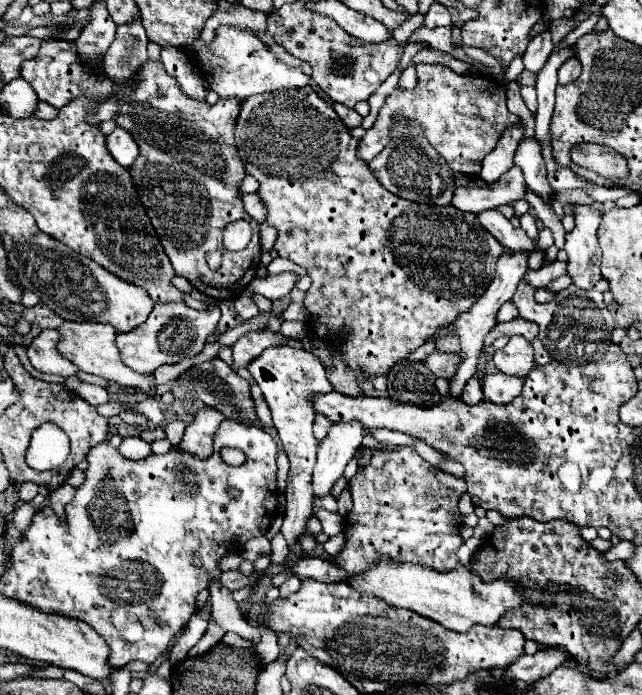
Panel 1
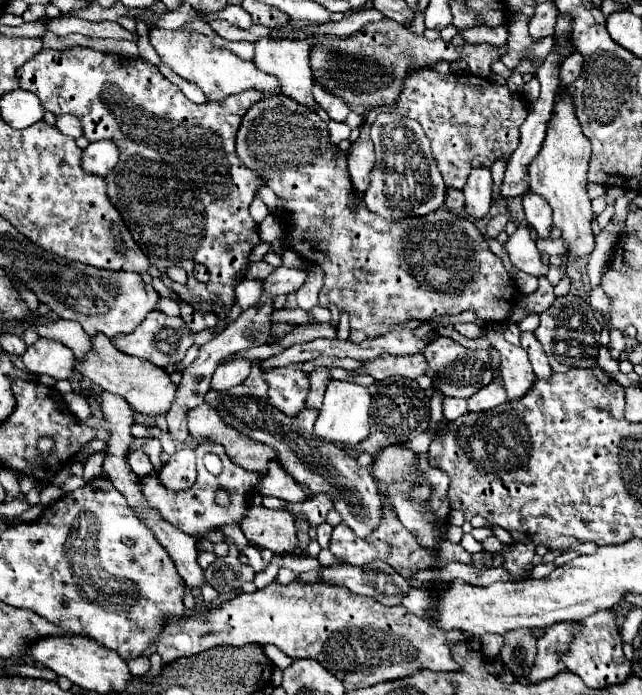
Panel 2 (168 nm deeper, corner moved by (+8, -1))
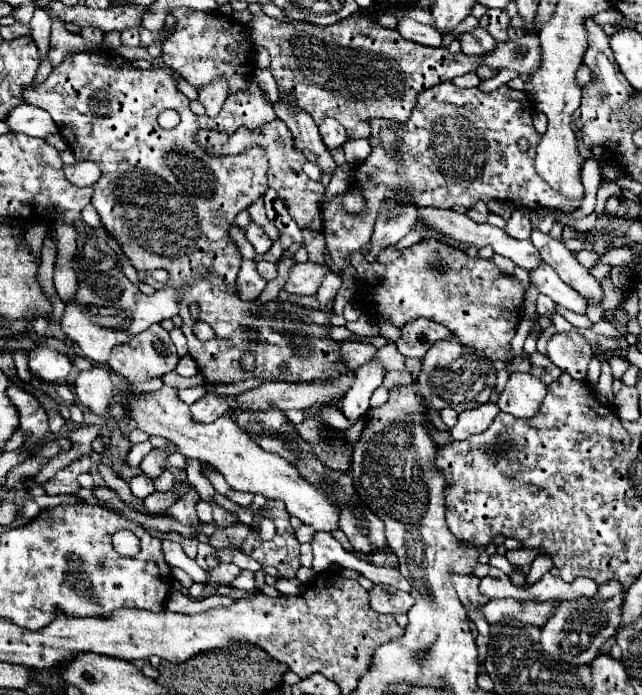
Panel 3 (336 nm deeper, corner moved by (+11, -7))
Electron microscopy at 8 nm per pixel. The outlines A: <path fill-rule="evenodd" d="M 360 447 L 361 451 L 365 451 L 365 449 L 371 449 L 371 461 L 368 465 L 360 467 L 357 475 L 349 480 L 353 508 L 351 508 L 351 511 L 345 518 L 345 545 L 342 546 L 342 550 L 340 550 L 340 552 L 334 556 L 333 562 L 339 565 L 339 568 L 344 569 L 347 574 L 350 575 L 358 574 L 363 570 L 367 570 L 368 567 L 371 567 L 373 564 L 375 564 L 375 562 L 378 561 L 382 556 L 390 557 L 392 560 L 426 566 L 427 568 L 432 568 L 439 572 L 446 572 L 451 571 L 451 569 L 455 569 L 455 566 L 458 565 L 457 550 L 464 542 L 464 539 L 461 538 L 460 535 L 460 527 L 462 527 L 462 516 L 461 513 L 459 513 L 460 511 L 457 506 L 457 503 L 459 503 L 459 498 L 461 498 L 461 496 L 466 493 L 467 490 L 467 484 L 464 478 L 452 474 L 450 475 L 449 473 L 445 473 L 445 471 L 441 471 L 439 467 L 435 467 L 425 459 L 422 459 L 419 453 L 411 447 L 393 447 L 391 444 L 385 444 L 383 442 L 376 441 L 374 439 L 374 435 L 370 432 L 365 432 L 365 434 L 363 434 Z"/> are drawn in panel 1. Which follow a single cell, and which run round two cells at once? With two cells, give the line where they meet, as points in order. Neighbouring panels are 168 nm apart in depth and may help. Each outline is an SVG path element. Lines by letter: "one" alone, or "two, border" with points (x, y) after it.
A: one

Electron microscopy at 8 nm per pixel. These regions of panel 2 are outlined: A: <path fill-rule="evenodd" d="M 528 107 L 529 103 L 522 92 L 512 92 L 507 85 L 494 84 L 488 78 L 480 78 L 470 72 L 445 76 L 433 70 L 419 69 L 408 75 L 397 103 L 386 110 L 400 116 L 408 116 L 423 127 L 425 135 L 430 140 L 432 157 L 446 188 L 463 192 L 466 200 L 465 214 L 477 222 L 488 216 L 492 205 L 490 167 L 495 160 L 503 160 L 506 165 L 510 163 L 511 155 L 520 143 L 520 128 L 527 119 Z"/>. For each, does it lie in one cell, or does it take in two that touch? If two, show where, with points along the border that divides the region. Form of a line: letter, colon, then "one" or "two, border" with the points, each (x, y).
A: two, border (489, 169), (485, 166), (474, 168), (469, 173), (462, 191)

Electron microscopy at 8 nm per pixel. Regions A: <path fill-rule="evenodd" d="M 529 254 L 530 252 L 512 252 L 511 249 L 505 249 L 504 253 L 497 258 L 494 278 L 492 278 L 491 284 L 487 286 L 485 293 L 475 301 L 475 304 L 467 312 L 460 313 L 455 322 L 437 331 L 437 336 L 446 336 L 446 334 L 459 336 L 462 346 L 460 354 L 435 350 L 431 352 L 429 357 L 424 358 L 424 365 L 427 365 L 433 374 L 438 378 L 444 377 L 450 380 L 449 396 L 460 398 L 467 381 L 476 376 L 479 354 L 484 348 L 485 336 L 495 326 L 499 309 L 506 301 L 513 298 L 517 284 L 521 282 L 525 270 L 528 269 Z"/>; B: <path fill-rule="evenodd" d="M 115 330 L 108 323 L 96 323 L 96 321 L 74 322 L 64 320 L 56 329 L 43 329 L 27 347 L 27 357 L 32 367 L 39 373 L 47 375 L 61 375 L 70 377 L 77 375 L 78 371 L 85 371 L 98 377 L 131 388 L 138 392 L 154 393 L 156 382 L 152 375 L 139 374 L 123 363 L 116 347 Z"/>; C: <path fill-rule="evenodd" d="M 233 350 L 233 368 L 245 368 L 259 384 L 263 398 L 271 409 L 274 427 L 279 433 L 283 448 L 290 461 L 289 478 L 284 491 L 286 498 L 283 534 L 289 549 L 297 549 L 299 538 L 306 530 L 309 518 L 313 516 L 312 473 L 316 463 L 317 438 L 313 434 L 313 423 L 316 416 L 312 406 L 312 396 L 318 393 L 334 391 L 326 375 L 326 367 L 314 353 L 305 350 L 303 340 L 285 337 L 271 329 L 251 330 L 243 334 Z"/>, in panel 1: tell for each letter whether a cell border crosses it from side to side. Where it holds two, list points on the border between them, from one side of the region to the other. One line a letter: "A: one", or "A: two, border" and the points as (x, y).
A: two, border (460, 353), (461, 359), (457, 371), (449, 379)
B: two, border (56, 329), (59, 334), (56, 349), (79, 370)
C: two, border (303, 348), (290, 345), (272, 345), (245, 366)

